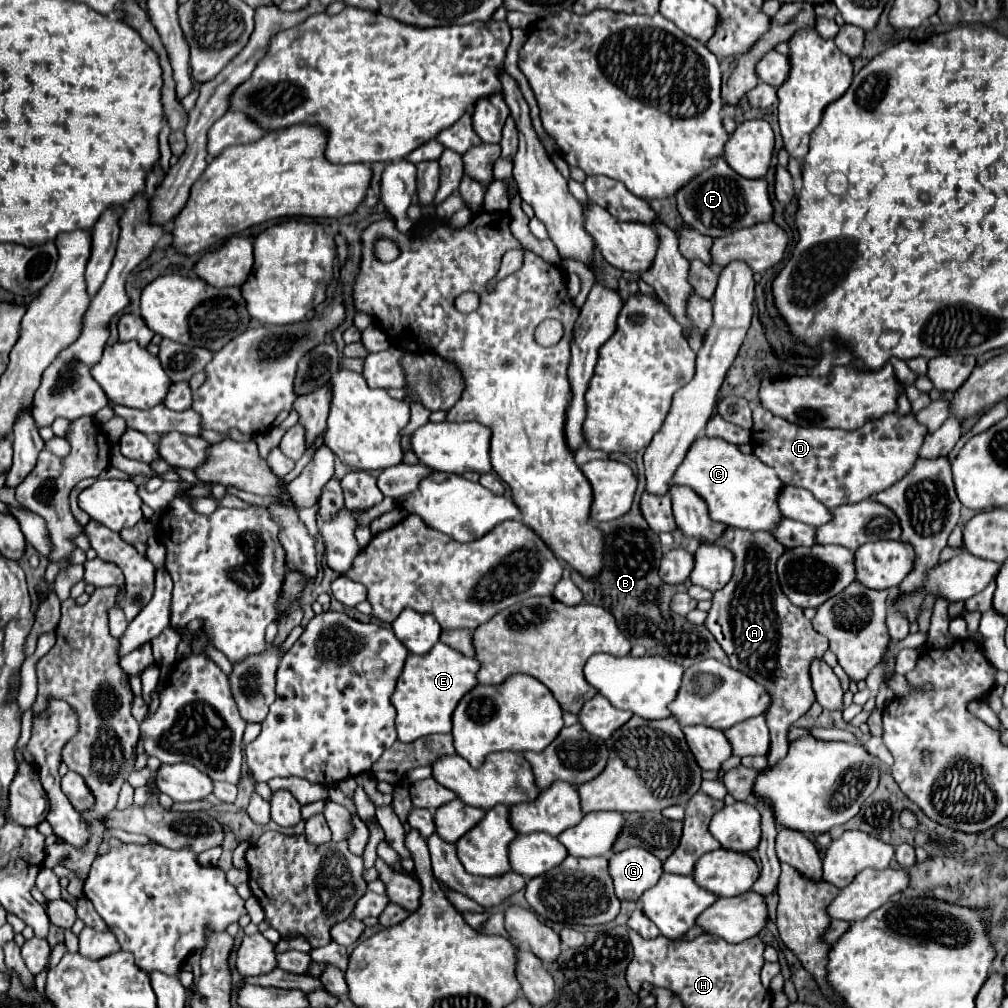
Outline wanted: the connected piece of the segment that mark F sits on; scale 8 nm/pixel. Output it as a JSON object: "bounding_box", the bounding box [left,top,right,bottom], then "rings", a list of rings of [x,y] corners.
{"bounding_box":[675,158,773,238],"rings":[[[717,158],[717,162],[709,170],[705,170],[705,174],[701,174],[701,178],[695,178],[689,186],[685,186],[685,190],[679,190],[675,198],[681,218],[693,230],[711,238],[727,236],[735,230],[753,226],[757,222],[769,222],[773,218],[767,180],[743,178],[723,158]]]}

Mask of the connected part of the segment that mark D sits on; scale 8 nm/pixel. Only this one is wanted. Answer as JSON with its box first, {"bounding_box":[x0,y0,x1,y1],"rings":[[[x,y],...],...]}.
{"bounding_box":[751,406,927,510],"rings":[[[757,406],[753,410],[751,448],[761,462],[777,470],[777,476],[785,484],[809,490],[819,502],[833,510],[843,504],[867,500],[909,474],[919,458],[925,436],[927,428],[915,418],[913,410],[905,416],[897,410],[887,412],[857,430],[829,430],[797,426]]]}

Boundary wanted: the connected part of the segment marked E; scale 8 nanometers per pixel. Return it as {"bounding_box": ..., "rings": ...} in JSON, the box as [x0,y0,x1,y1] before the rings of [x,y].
{"bounding_box":[391,642,479,744],"rings":[[[437,642],[433,650],[429,650],[423,656],[409,654],[403,672],[397,680],[397,688],[391,696],[391,704],[397,710],[395,728],[399,740],[407,744],[429,734],[451,732],[451,714],[461,696],[477,684],[475,680],[477,670],[479,662],[475,658],[465,658],[441,642]]]}

